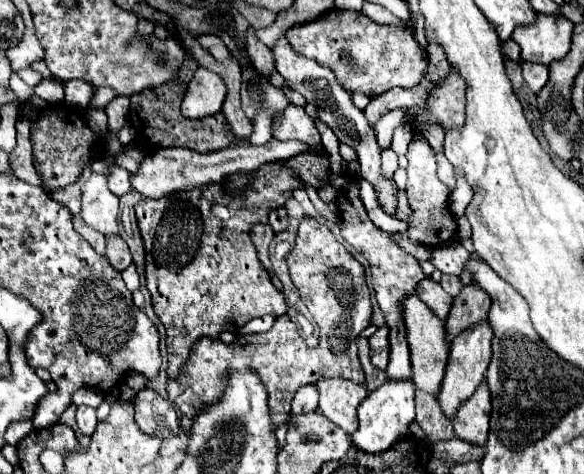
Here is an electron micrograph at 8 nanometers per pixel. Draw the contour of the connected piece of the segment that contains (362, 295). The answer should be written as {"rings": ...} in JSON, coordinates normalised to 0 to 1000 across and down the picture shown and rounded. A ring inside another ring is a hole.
{"rings":[[[517,462],[507,496],[507,517],[493,534],[493,568],[500,597],[514,614],[514,631],[548,690],[548,728],[531,741],[521,715],[507,703],[507,686],[493,665],[476,669],[462,698],[445,707],[414,707],[401,724],[387,728],[377,715],[342,715],[305,800],[288,800],[288,838],[308,867],[308,901],[325,918],[339,863],[377,846],[394,783],[428,778],[445,791],[459,825],[459,859],[466,867],[466,897],[476,905],[497,880],[497,850],[510,816],[551,800],[551,791],[589,795],[606,808],[623,808],[623,787],[613,762],[610,711],[634,686],[637,643],[634,614],[623,589],[623,563],[575,508],[568,487],[534,462]],[[558,605],[558,610],[555,610]],[[555,778],[555,783],[551,783]]]}

